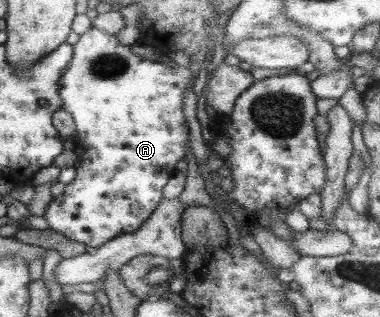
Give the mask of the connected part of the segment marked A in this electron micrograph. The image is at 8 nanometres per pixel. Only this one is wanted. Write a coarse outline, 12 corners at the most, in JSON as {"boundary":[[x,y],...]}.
{"boundary":[[90,27],[60,76],[75,175],[43,218],[96,248],[186,160],[188,68]]}

